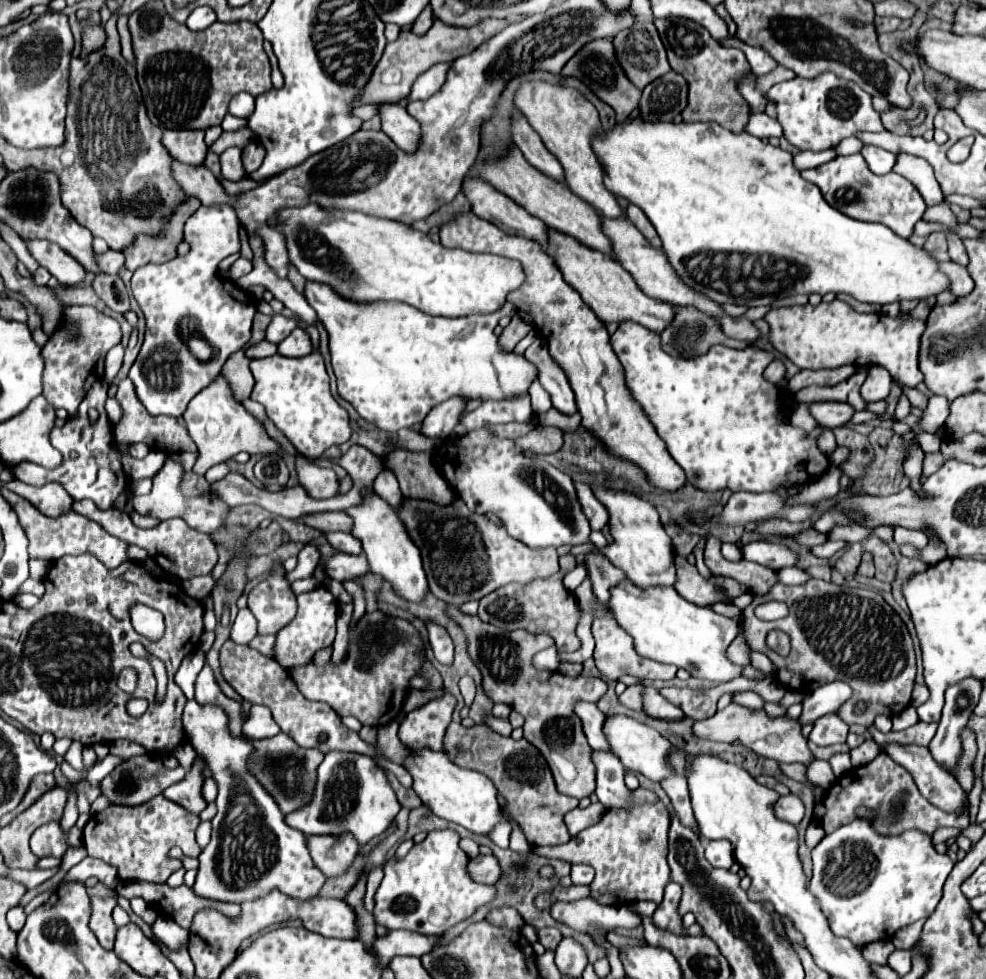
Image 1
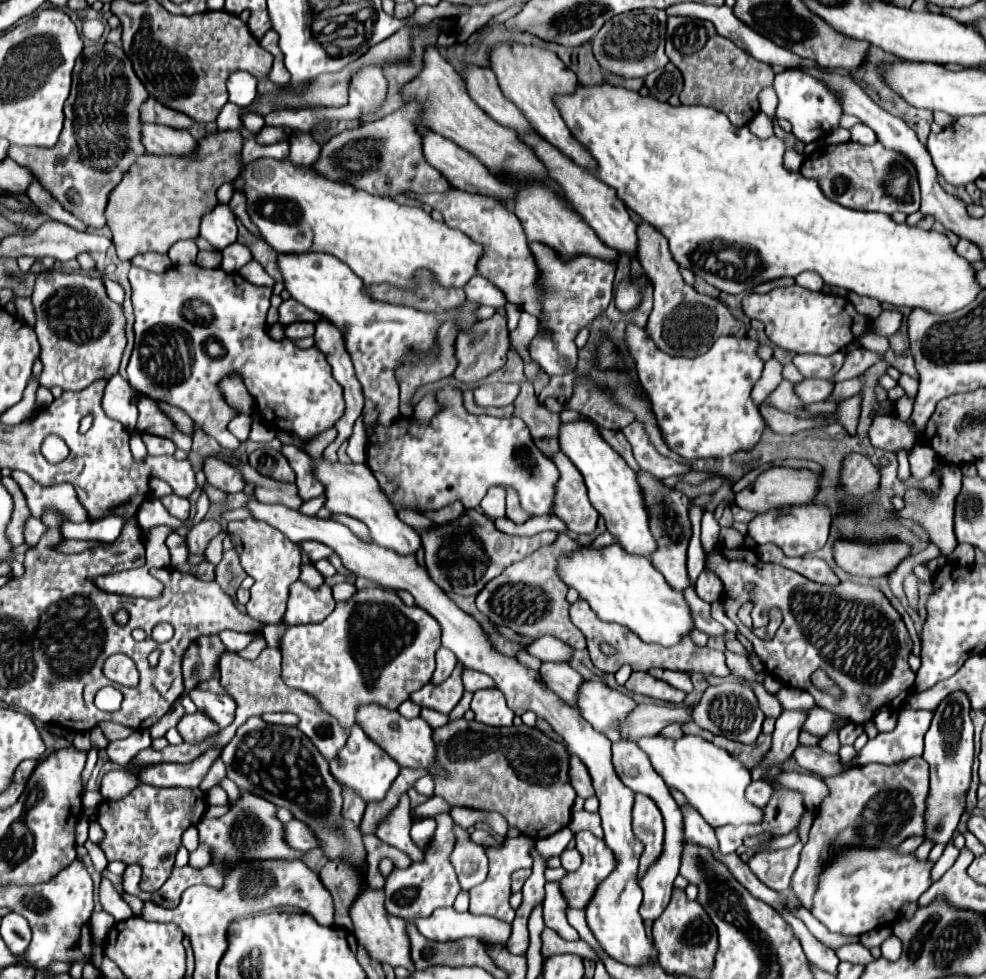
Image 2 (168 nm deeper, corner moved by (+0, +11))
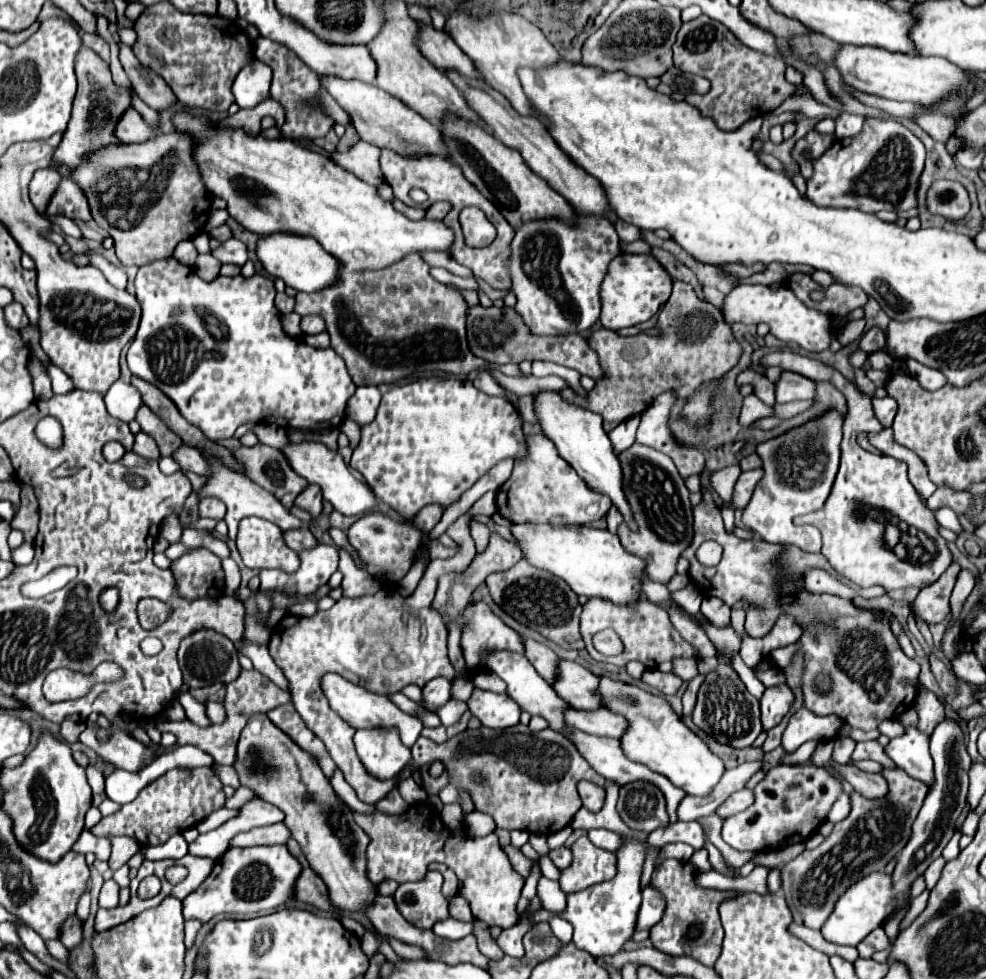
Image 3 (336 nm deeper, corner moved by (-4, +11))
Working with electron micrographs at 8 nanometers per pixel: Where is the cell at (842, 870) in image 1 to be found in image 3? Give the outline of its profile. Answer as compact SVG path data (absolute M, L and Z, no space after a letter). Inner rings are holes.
M871 872L871 874L863 876L861 880L851 884L841 894L841 898L835 902L835 908L833 908L831 916L827 918L827 922L823 924L821 934L825 936L827 942L857 946L871 930L879 928L887 920L887 916L893 908L893 896L895 896L895 888L893 888L893 876L891 874Z

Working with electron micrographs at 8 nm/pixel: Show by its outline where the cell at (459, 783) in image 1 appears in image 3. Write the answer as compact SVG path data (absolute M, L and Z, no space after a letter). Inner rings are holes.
M325 674L323 676L323 690L325 690L325 694L331 702L331 708L345 722L349 722L353 728L367 728L367 730L371 730L371 728L397 728L399 738L407 748L411 748L417 742L417 738L423 730L423 724L421 724L419 718L401 712L389 698L383 698L379 694L371 694L369 690L363 690L361 686L355 686L353 682L349 682L345 678L339 678L337 674Z

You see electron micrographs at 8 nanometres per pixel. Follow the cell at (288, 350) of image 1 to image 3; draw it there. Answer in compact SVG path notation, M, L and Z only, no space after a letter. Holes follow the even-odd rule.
M303 316L301 330L303 330L303 334L319 334L325 330L325 322L319 316Z

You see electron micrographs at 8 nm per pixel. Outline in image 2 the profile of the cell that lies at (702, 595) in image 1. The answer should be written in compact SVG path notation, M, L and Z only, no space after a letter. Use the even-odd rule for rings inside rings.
M637 472L637 482L643 490L643 500L647 502L647 512L649 512L649 526L651 526L651 534L657 540L657 550L655 554L651 554L651 562L653 566L663 574L663 578L667 580L667 584L675 590L683 590L689 586L689 578L687 578L687 568L685 568L685 560L687 560L687 544L691 538L691 522L689 522L689 498L685 494L681 494L677 488L669 488L665 486L659 478L655 478L651 472Z

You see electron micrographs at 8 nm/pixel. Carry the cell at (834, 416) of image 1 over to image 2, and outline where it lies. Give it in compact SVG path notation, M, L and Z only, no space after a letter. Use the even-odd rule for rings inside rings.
M801 380L793 384L793 390L801 402L811 404L811 402L823 402L831 394L833 384L827 380Z

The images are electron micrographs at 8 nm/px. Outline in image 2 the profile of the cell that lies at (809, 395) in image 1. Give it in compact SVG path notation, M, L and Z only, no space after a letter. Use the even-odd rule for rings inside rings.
M853 348L845 354L845 364L843 368L835 374L835 382L843 382L849 378L861 376L869 366L879 362L879 354L865 350L865 348Z

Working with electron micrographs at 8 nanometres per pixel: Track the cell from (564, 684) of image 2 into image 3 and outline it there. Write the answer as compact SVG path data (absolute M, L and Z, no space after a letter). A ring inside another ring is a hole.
M523 636L523 644L525 644L525 656L527 660L535 666L535 670L549 682L555 684L559 678L559 656L547 648L545 644L535 642L533 638L525 638Z

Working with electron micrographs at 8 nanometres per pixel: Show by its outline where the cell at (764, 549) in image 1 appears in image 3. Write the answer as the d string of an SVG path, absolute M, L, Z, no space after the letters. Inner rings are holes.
M829 412L823 418L809 422L801 428L787 432L785 436L767 440L757 446L757 454L763 460L763 482L755 488L755 494L743 510L743 522L765 542L793 544L805 552L821 550L821 532L813 524L795 524L797 516L805 516L823 508L829 498L835 474L839 470L839 442L841 442L843 418L837 412Z

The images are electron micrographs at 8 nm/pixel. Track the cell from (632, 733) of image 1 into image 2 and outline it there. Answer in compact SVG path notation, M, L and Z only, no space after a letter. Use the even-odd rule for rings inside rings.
M583 680L583 686L579 686L579 712L611 742L621 740L617 726L625 720L633 706L637 704L631 696L609 688L601 680Z

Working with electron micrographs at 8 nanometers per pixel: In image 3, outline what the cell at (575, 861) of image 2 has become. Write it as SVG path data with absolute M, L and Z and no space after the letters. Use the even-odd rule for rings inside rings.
M563 846L563 848L557 848L557 850L551 850L551 852L549 852L549 858L553 860L553 864L555 864L559 870L571 866L571 862L573 862L573 854L571 854L571 850L565 848L565 846Z

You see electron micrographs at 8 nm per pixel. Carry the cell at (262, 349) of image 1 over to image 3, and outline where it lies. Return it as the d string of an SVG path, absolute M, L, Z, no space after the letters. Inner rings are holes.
M291 312L291 314L285 314L285 316L283 316L283 320L281 320L285 334L289 334L289 336L293 336L293 338L301 338L299 320L301 320L301 316L299 316L299 314L295 314L295 312Z

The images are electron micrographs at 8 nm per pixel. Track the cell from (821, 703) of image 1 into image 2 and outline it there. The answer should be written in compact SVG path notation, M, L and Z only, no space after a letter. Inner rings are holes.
M785 710L785 712L781 712L781 716L777 718L777 724L775 724L775 732L773 732L773 746L769 748L769 752L765 754L761 764L757 764L751 770L753 780L763 778L765 772L769 770L769 766L781 764L781 762L791 758L795 746L799 744L797 742L799 728L801 728L801 724L805 720L805 714L807 712L803 712L803 710L793 710L793 712Z

